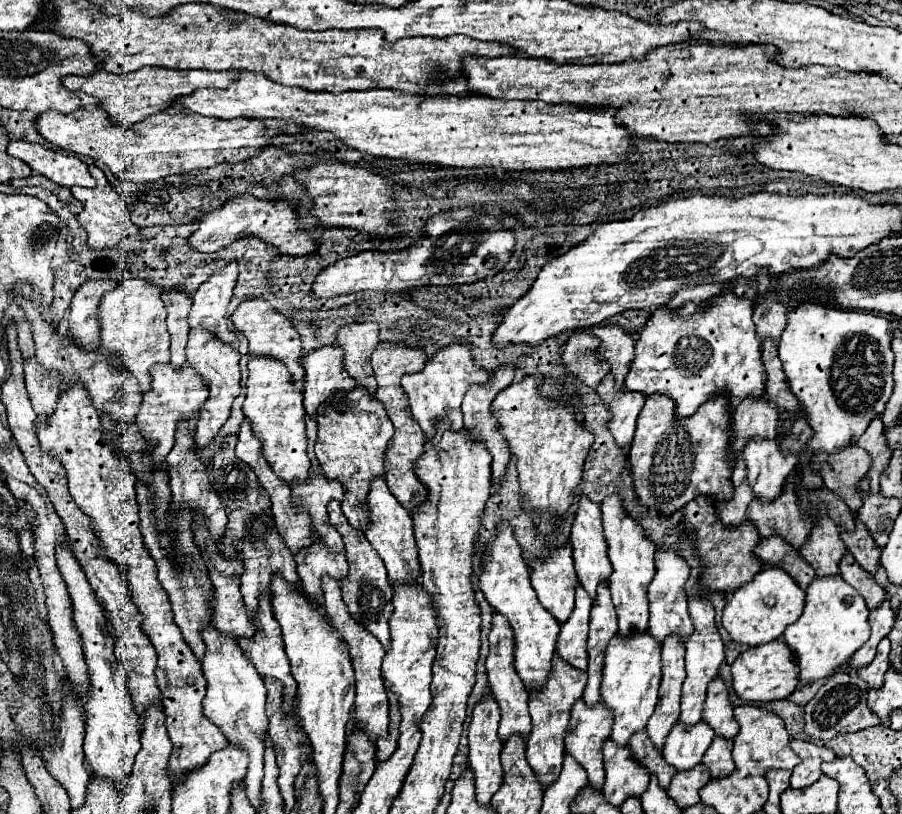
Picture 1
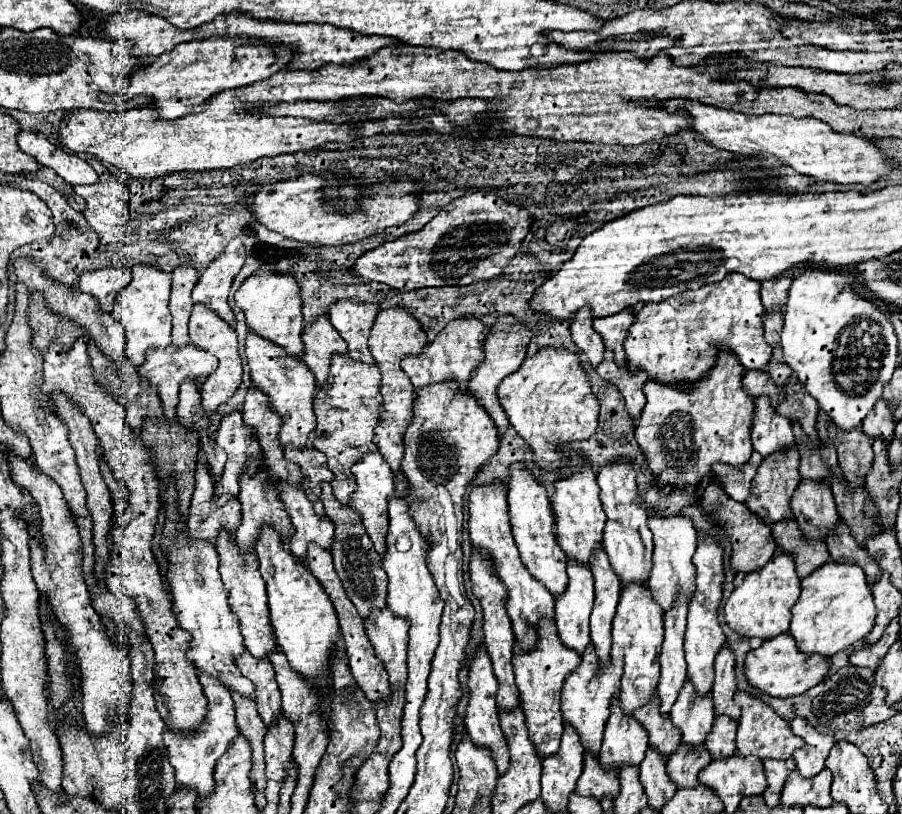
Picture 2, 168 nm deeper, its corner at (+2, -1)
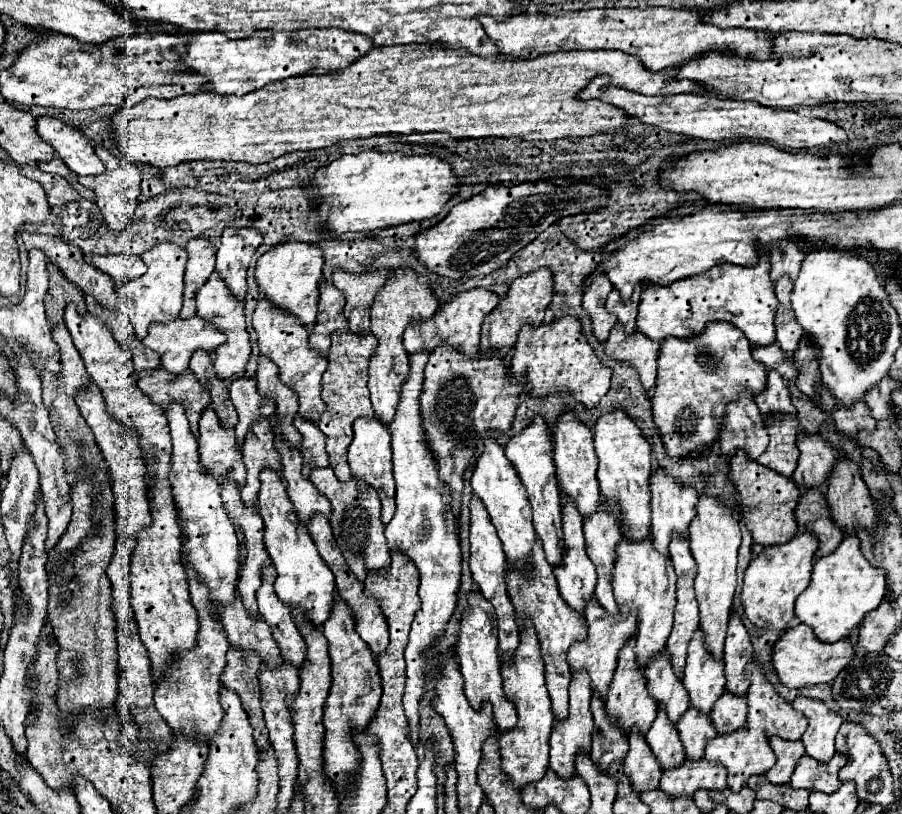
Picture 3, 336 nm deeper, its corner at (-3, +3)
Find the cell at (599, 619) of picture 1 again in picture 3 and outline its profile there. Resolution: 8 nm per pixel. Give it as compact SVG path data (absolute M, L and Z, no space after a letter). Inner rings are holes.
M603 500L599 502L599 512L595 516L587 516L583 522L585 542L587 542L587 556L597 566L597 588L595 598L609 614L617 614L619 606L613 596L611 586L611 572L615 562L615 546L623 538L619 532L619 524L615 524L615 516L611 512L603 512Z

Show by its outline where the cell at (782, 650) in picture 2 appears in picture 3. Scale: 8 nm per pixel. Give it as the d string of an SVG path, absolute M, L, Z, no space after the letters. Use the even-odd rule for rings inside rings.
M807 624L789 628L779 638L779 642L773 646L773 668L779 680L787 688L801 688L801 686L833 682L837 672L841 672L853 658L855 658L855 650L849 640L837 640L835 644L823 644L821 640L815 640L815 632L811 632Z

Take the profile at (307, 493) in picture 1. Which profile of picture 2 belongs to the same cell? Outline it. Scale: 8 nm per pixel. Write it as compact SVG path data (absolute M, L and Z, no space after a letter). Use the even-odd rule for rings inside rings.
M306 446L302 450L286 448L284 456L286 456L286 460L300 466L302 476L304 476L302 488L304 488L306 496L312 500L314 510L318 512L318 516L324 516L326 512L324 512L324 506L322 506L322 500L318 498L320 496L320 484L334 480L332 472L326 466L326 456L322 452L318 452L316 448L312 448L312 446Z

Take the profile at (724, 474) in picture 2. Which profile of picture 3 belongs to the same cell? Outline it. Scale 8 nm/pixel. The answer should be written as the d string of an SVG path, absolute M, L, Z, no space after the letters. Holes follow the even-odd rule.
M743 390L737 400L727 404L719 444L723 454L731 454L733 450L743 448L751 460L757 460L765 452L769 434L759 408L747 390Z

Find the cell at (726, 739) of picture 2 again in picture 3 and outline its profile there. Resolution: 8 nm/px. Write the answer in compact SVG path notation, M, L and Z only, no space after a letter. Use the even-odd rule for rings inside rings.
M725 692L711 710L711 720L717 728L717 734L727 734L743 728L745 718L747 718L747 698L731 696L731 692Z

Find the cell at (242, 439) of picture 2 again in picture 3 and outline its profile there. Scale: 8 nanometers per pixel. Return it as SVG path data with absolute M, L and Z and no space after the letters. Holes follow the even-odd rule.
M243 378L243 380L233 380L231 388L229 388L233 406L239 414L239 422L235 426L237 432L237 444L241 448L243 438L251 426L253 420L257 420L259 416L271 416L275 412L275 404L271 404L271 400L263 400L263 396L259 396L255 378Z

